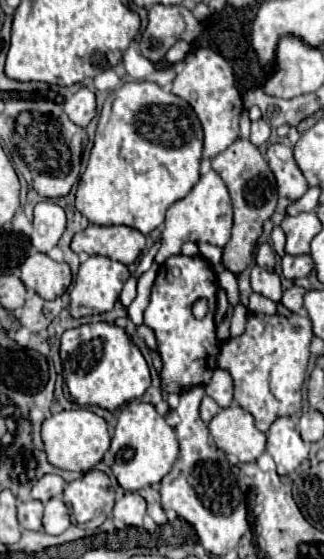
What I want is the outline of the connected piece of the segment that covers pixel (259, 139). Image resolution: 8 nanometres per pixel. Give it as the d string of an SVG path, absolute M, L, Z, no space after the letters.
M256 120L256 122L252 122L250 142L252 142L254 146L260 146L260 144L264 144L268 138L270 138L270 124L264 122L264 120Z

